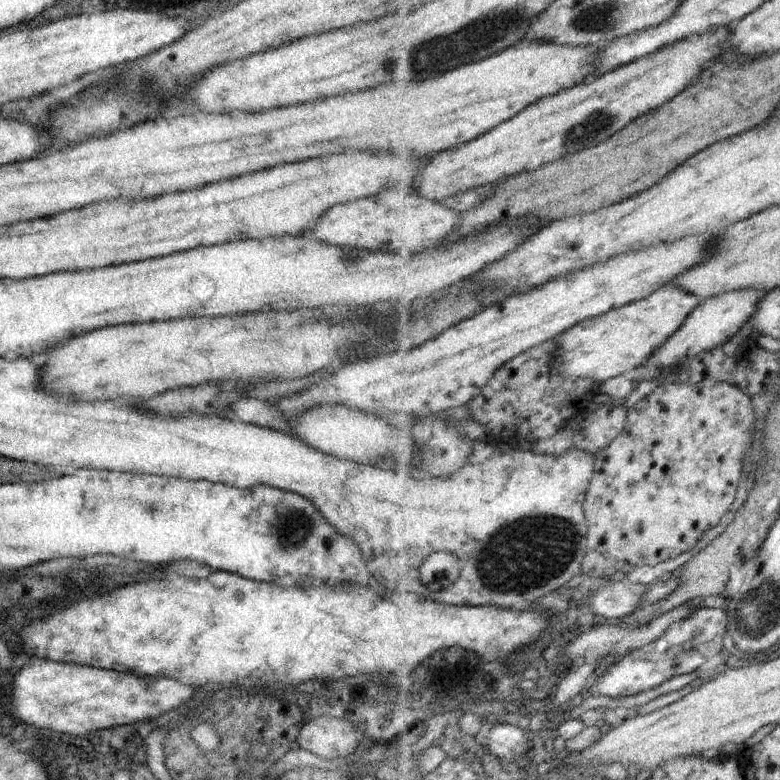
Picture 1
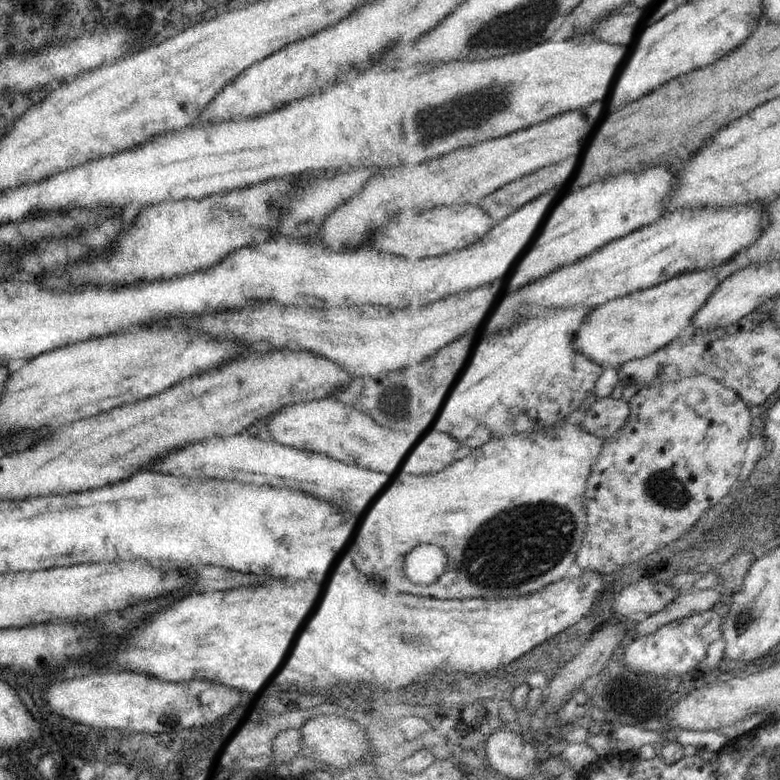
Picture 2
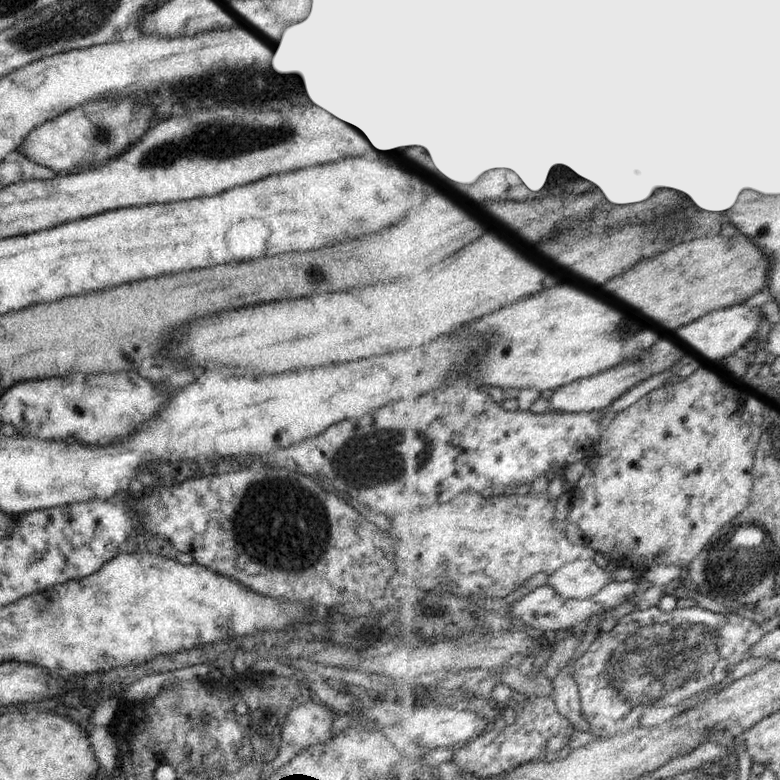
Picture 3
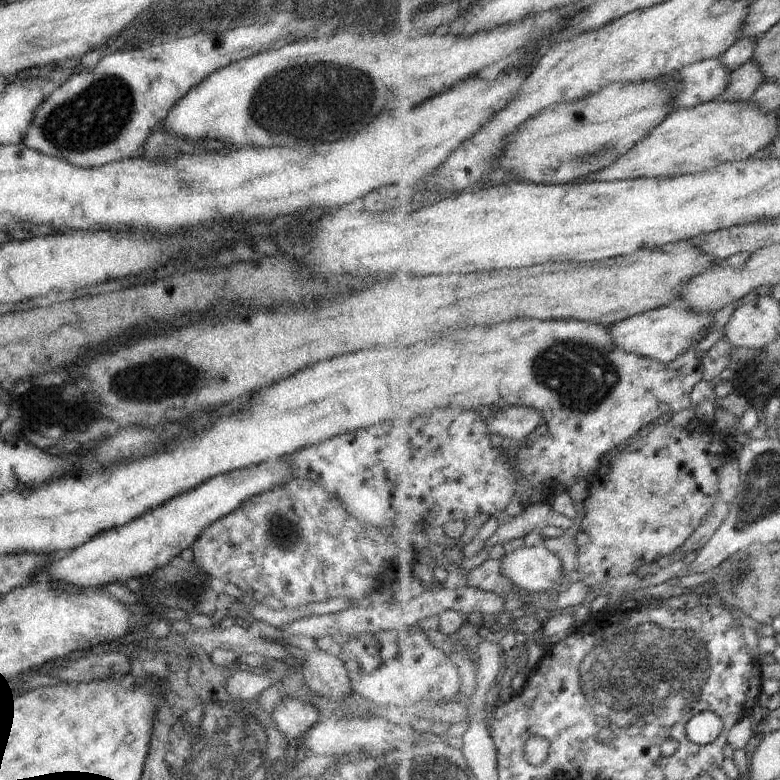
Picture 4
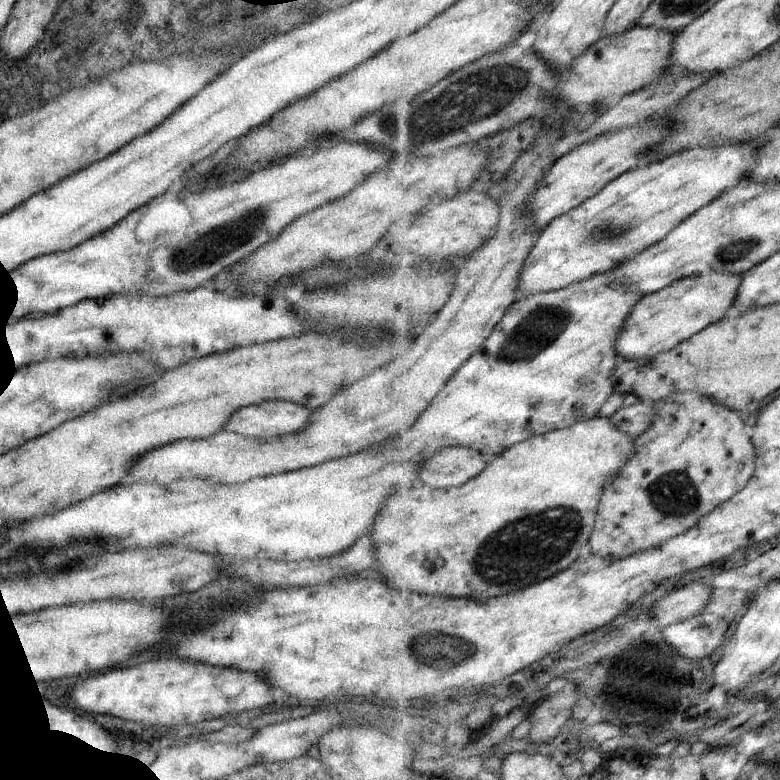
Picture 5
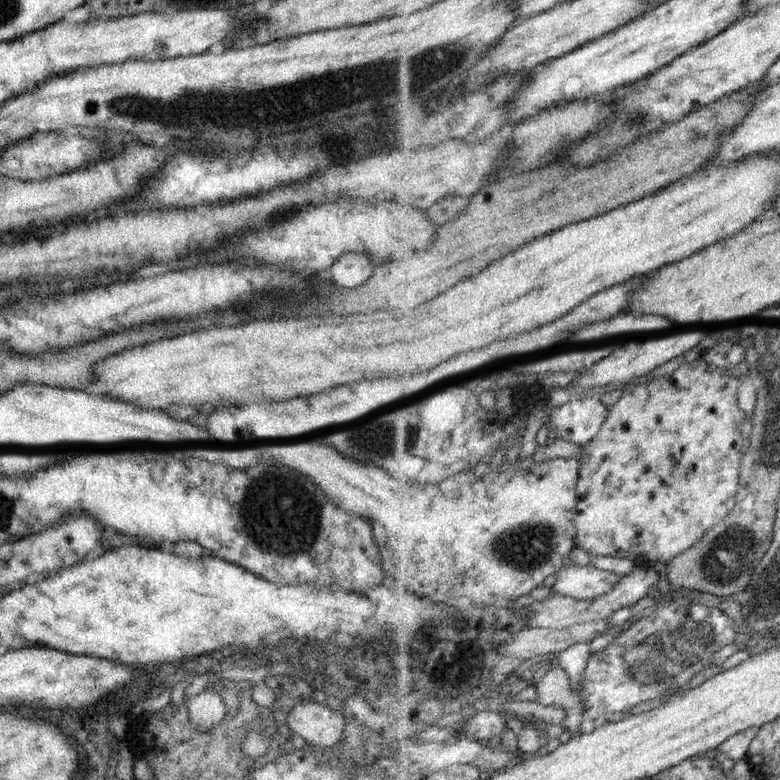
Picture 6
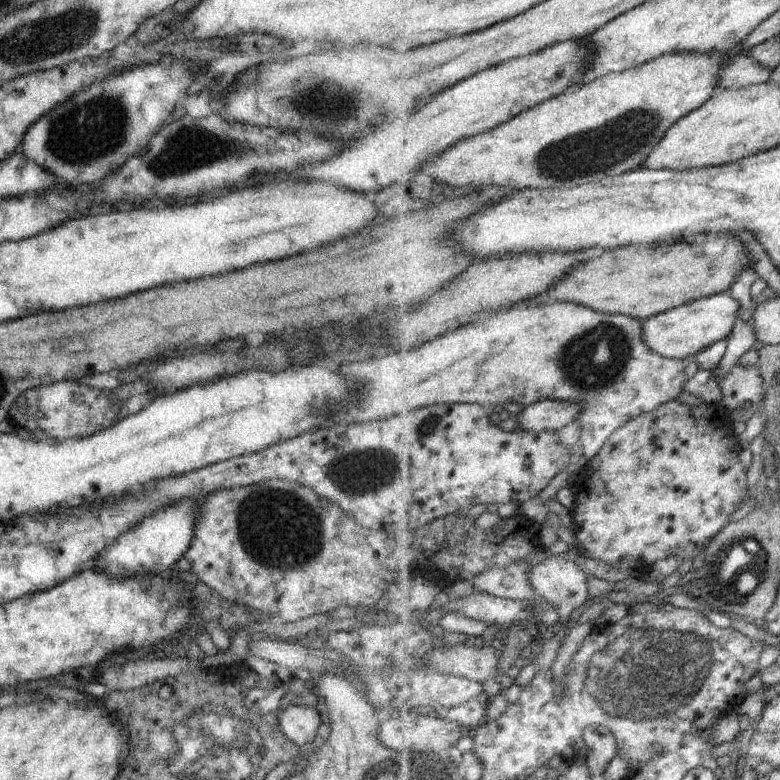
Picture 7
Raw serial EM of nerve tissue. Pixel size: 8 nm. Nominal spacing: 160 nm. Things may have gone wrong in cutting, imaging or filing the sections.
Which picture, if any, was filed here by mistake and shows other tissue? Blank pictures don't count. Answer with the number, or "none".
none

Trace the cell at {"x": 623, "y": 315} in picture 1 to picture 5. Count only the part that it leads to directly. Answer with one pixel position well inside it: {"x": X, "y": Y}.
{"x": 661, "y": 322}

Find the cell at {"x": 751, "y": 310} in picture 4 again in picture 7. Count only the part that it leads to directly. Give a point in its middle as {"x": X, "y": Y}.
{"x": 779, "y": 321}

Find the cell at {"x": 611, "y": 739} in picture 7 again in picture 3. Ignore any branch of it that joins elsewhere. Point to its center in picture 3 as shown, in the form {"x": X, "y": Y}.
{"x": 568, "y": 699}

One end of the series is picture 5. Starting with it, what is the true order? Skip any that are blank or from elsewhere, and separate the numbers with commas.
5, 2, 1, 6, 3, 7, 4

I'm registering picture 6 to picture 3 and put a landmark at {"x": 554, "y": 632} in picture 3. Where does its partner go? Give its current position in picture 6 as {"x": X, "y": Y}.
{"x": 548, "y": 631}

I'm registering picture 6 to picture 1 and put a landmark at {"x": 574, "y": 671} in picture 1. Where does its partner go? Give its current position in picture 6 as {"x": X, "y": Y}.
{"x": 573, "y": 664}

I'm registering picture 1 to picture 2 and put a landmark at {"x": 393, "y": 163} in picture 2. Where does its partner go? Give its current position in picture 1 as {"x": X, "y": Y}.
{"x": 387, "y": 160}

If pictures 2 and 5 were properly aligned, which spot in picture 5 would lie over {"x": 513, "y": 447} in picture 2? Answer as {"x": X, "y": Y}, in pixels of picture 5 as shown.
{"x": 521, "y": 451}

